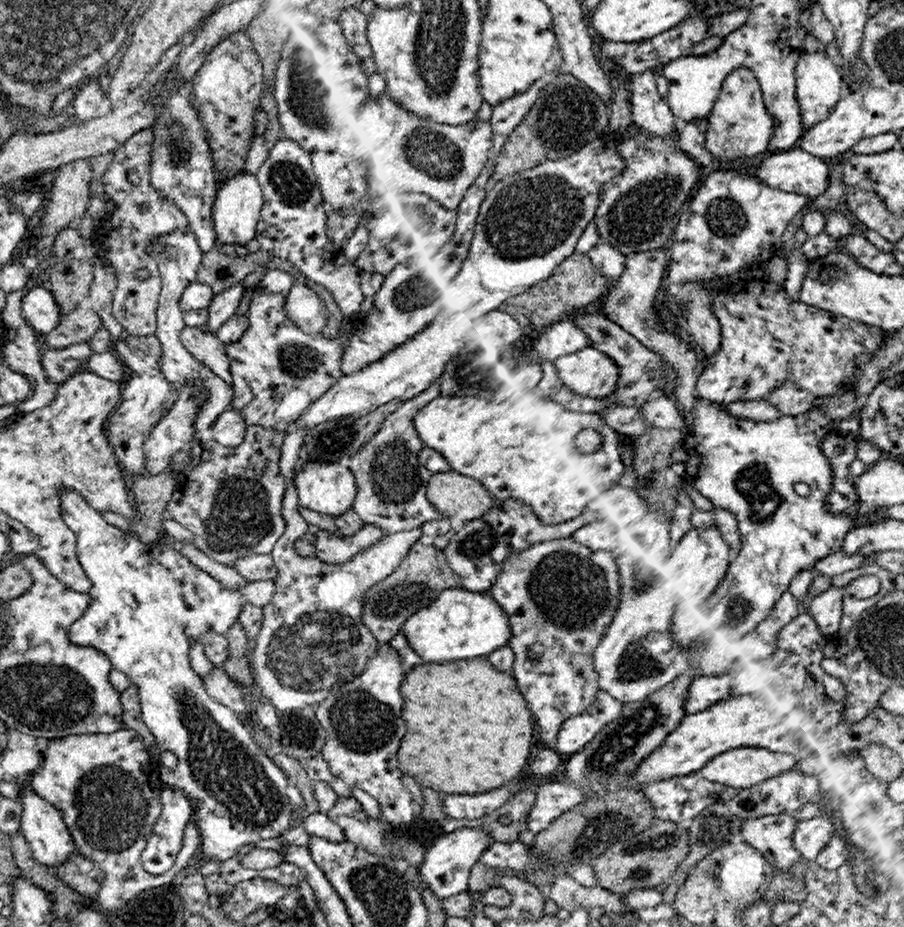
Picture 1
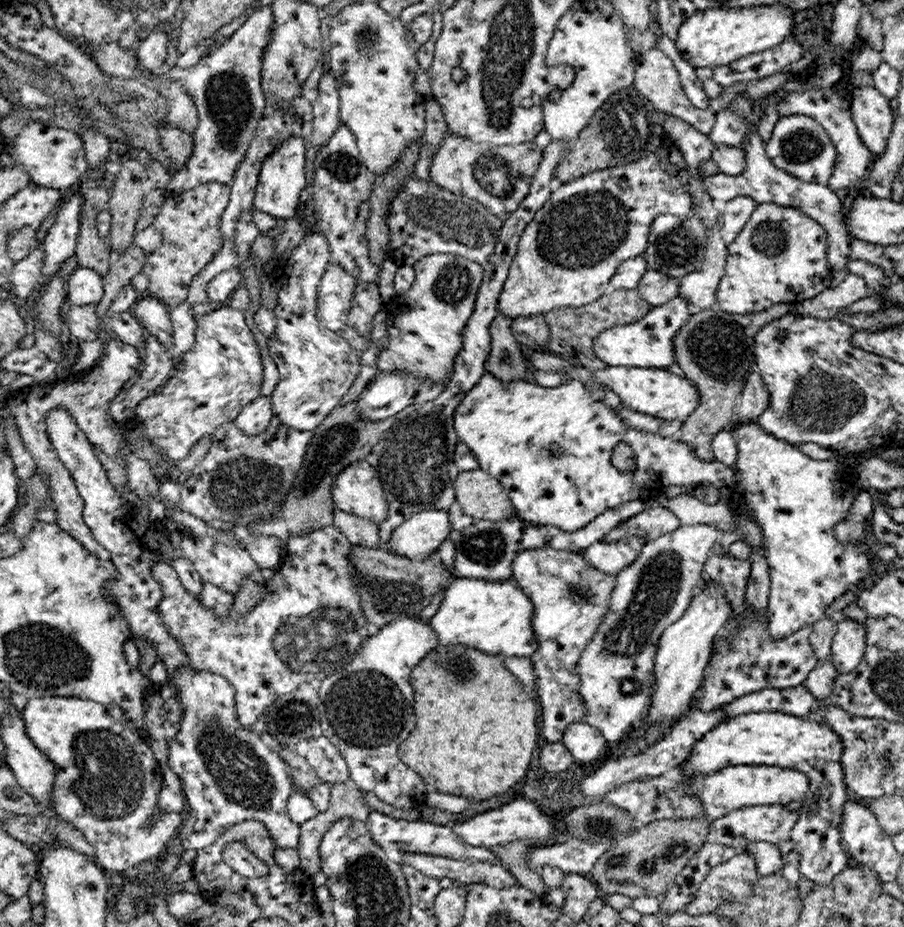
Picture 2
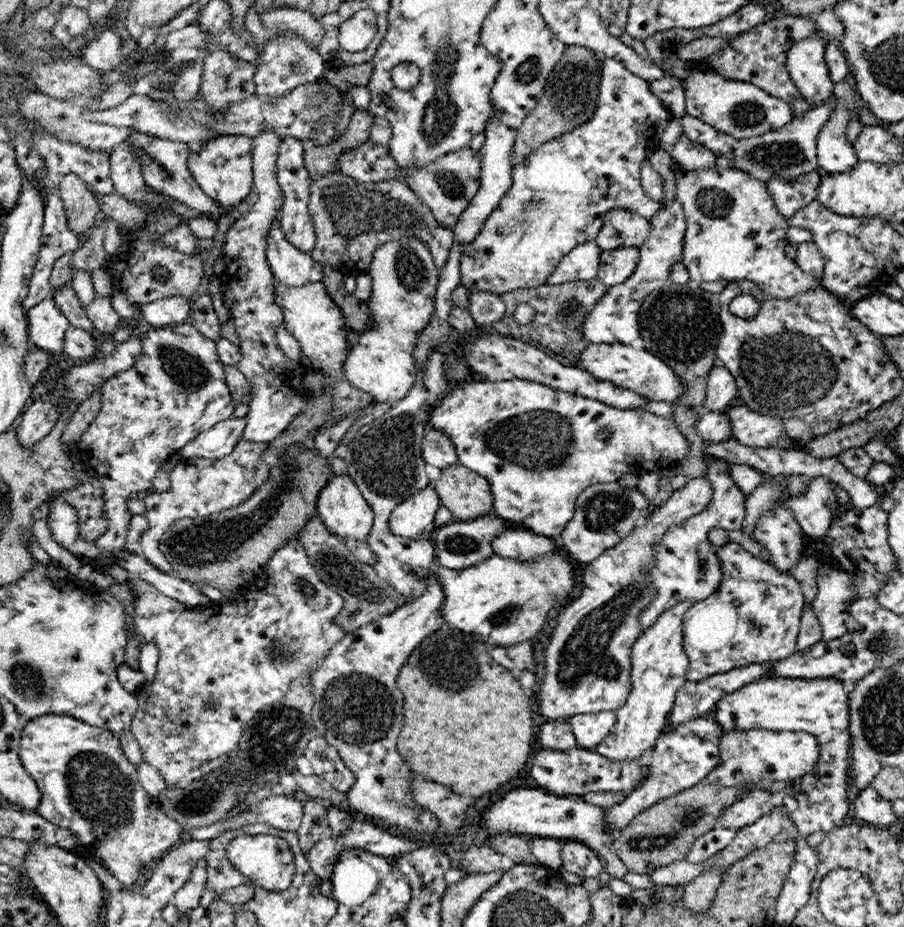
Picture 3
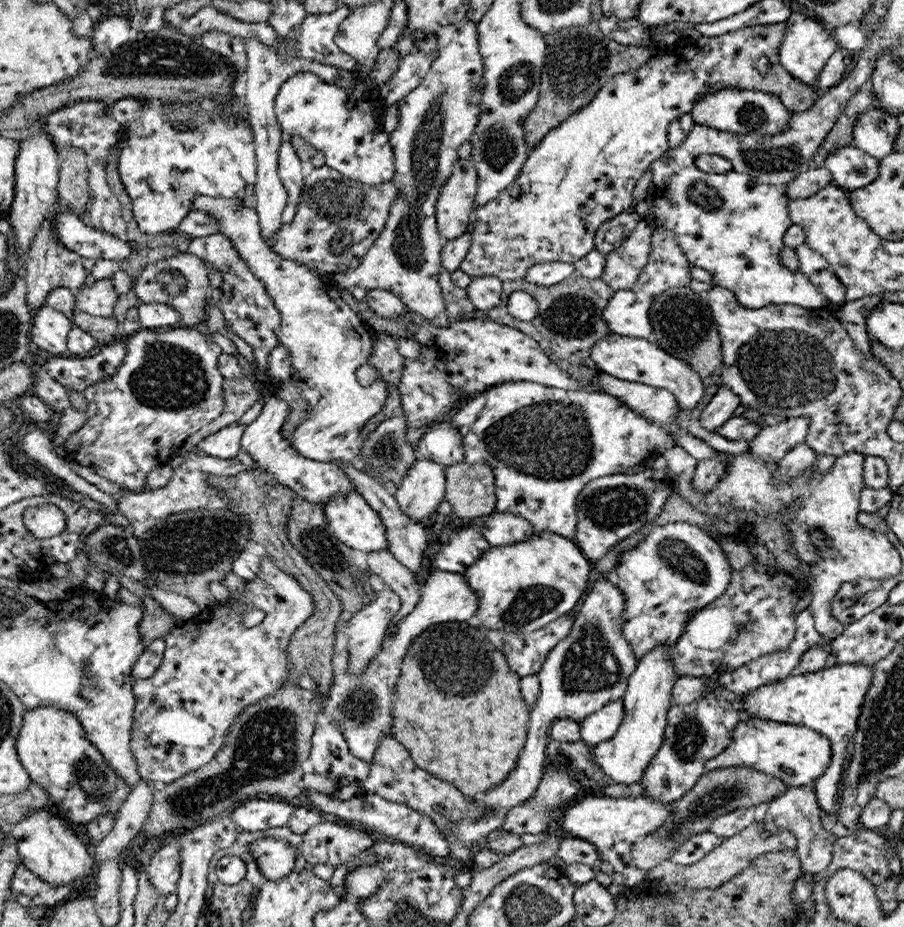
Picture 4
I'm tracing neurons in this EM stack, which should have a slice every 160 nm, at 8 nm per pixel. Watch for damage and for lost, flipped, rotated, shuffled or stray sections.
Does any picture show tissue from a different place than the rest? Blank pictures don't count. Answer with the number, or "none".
none

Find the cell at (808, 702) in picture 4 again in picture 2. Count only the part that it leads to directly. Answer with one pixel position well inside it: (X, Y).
(774, 738)

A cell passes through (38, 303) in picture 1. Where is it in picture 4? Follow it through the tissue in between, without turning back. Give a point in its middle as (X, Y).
(51, 328)

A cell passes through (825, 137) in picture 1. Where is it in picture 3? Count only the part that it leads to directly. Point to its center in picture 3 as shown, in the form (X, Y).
(903, 70)

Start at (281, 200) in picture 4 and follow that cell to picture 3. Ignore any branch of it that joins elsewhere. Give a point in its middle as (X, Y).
(292, 267)

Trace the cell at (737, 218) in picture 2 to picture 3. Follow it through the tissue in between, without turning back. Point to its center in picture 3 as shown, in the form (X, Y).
(616, 320)

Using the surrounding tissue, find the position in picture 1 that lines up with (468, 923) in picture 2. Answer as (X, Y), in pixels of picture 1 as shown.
(480, 923)

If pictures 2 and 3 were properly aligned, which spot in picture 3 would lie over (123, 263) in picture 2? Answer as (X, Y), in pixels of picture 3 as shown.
(80, 286)

